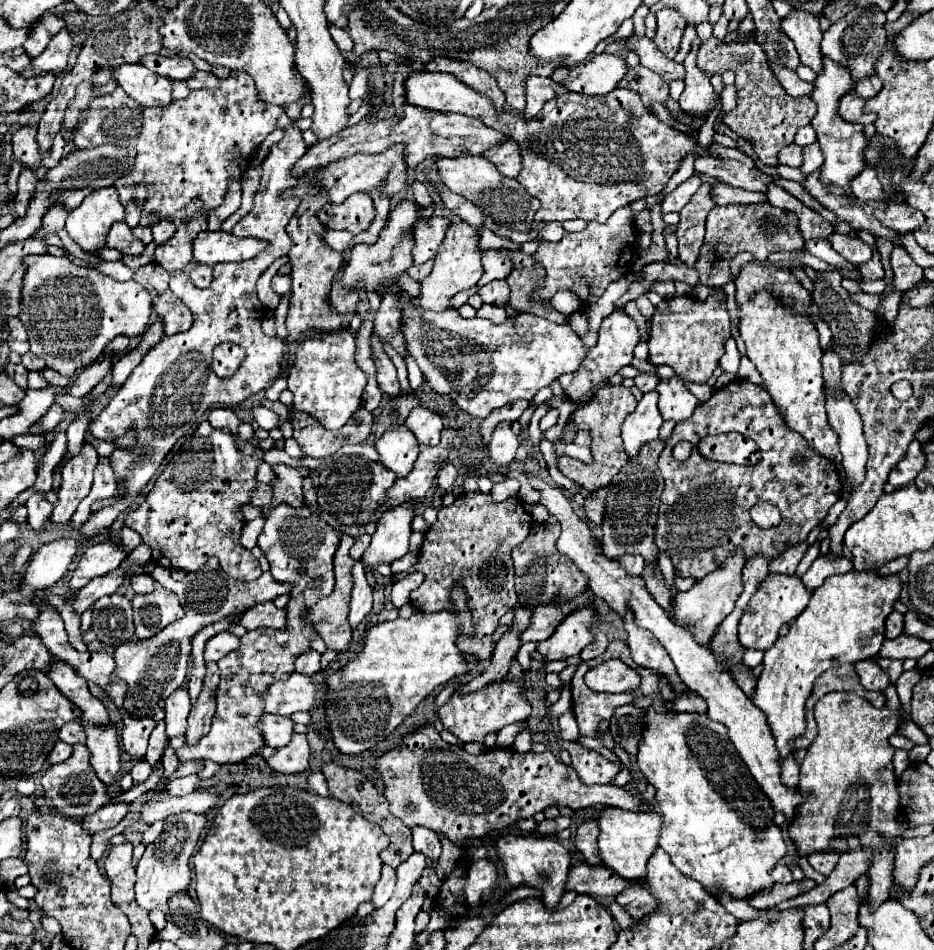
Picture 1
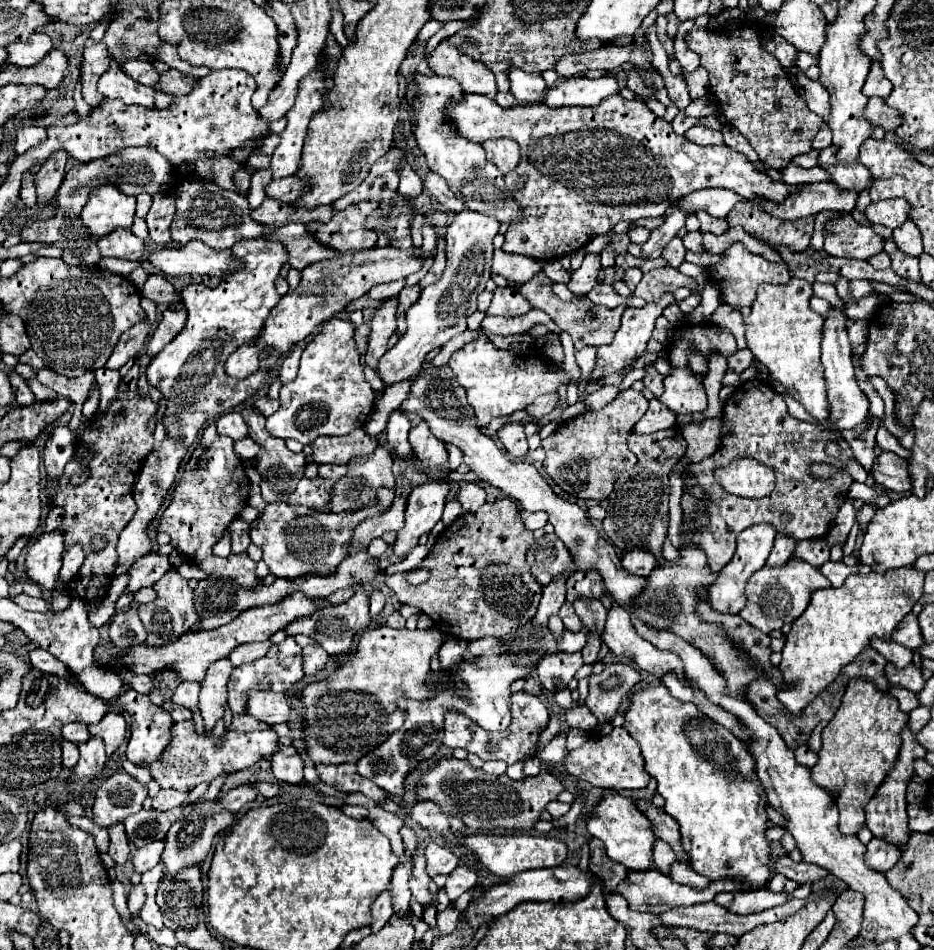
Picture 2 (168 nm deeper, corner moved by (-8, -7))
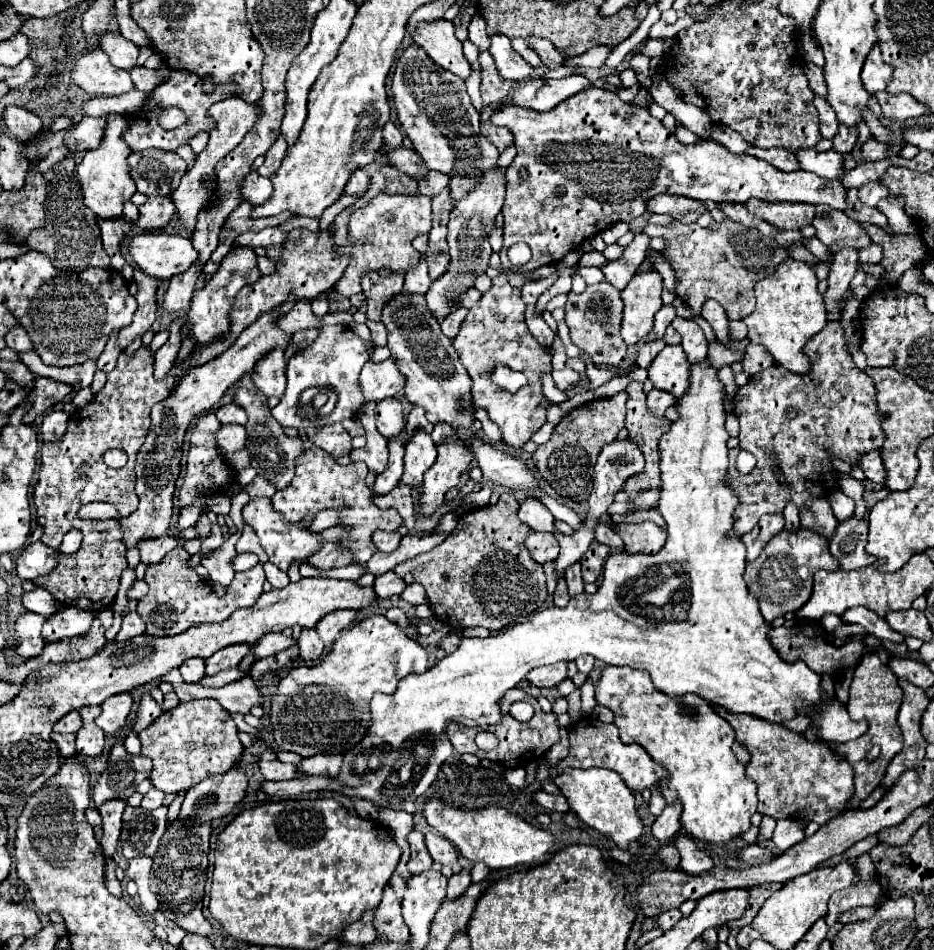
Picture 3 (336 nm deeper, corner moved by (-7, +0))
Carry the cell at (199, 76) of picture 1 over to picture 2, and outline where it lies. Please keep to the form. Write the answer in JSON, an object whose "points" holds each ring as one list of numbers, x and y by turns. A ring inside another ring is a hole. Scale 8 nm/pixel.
{"points":[[171,69,171,71,161,73,159,85,155,85,153,89,155,89,155,91,163,91,163,93,167,93,167,95,185,95,185,93,191,91,191,87,193,87,195,81,197,81,197,79,187,77,187,75,179,73,179,71]]}

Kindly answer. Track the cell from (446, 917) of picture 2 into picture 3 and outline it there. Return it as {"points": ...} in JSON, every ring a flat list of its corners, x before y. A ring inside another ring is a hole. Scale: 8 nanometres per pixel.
{"points":[[464,868,462,872,458,872,458,874,454,874,450,880,448,880,448,900,456,900,458,896,462,896,464,894,464,890,468,888,472,884,472,880,470,880,470,870,468,868]]}

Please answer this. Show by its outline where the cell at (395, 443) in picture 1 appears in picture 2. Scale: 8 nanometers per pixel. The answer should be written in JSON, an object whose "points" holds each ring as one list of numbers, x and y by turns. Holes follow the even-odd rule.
{"points":[[395,409,391,415,389,415,389,421,387,421,387,445,399,455,399,457,413,457,413,449,409,447,409,419,407,415,401,411,401,409]]}

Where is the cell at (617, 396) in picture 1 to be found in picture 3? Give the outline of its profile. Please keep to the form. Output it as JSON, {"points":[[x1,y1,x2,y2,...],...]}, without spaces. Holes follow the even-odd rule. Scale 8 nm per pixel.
{"points":[[622,390,612,398,598,398,574,408,554,426,552,438,546,444,538,446,538,450,532,454,534,466,560,496,566,496,574,502,584,502,590,496,594,462,598,458,600,448,604,444,614,442,618,432,624,428,626,400,628,392]]}

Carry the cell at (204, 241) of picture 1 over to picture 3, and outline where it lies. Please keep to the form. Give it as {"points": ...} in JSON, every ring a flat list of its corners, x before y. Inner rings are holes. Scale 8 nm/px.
{"points":[[144,232,128,240,132,262,156,278,172,278,196,262,196,248,186,236,166,232]]}

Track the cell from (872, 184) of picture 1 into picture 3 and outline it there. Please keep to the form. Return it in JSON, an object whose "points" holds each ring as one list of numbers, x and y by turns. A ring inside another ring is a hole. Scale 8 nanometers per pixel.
{"points":[[814,148,798,150,796,158,806,172,814,172,822,178,842,178,846,174,844,170,844,154,828,150,828,152,816,152]]}

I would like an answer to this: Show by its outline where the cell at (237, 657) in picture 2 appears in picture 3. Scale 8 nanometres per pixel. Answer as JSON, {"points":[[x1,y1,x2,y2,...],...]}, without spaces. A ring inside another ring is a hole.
{"points":[[272,634,272,636,262,636,256,644,252,644,250,652,254,652,256,658,264,658,286,650,290,644,294,644,294,640,288,640,282,634]]}

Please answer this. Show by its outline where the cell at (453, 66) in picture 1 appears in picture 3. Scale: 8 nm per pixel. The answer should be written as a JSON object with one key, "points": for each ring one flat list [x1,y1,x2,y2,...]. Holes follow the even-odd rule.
{"points":[[436,20,430,24,420,24,414,38,418,46,424,48,428,56,442,68,448,68,464,80,472,74,472,66,462,54,462,42,456,38,452,22]]}

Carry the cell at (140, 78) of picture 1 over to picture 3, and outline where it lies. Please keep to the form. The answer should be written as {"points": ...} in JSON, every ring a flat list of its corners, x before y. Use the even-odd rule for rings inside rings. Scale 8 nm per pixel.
{"points":[[102,50,78,56,72,78,82,90,94,96,120,96,134,88,130,72,116,68]]}

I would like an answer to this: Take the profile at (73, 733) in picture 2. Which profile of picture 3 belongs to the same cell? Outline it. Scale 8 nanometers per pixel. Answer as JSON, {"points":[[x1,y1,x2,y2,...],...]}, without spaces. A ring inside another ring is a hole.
{"points":[[74,710,70,714,66,714,62,720,58,720,54,724,54,732,78,732,82,726,82,718,80,714]]}

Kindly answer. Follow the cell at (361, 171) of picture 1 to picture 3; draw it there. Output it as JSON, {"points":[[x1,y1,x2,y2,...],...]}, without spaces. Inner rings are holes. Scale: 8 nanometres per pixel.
{"points":[[242,202,226,220,222,232,220,232,220,244,216,248,216,252,212,252,208,264,204,266,204,274,212,276,216,272,216,268,220,266,220,260,230,252,232,248,232,242,238,234,242,232,260,232,268,226,280,226,282,222,286,220,292,220,292,212,282,212,280,216,272,216,272,218,252,218,250,212,252,212,252,204,248,202]]}

